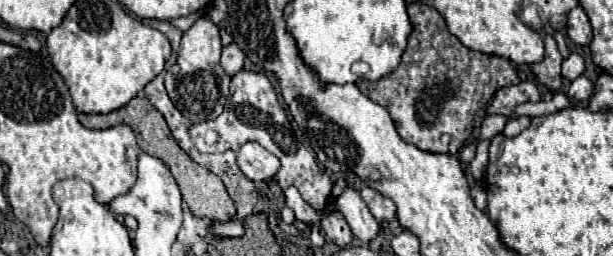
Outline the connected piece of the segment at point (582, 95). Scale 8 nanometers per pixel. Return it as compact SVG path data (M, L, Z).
M580 75L578 79L574 79L574 81L570 83L570 87L568 87L568 99L570 99L572 103L588 101L590 95L592 95L592 89L594 89L594 87L592 87L590 79L584 77L584 75Z

